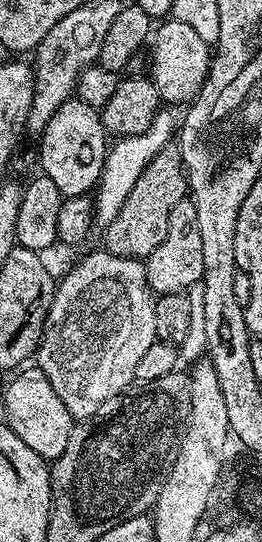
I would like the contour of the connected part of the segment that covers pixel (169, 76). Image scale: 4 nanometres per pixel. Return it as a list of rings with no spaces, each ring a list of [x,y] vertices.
[[[164,19],[153,28],[150,38],[151,49],[152,70],[150,70],[150,76],[154,87],[158,87],[161,102],[191,102],[208,77],[208,69],[212,65],[214,56],[210,46],[186,23]]]

